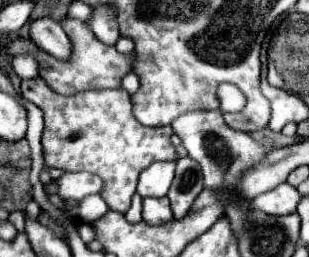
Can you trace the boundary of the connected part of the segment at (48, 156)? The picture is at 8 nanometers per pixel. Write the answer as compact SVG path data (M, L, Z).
M24 80L20 94L44 112L44 164L48 168L60 168L64 172L86 170L90 174L98 174L106 190L102 192L102 198L110 210L126 212L130 208L138 176L152 162L178 160L174 146L170 144L172 128L142 126L132 114L130 94L126 94L122 88L88 90L74 96L60 96L52 92L42 80Z

